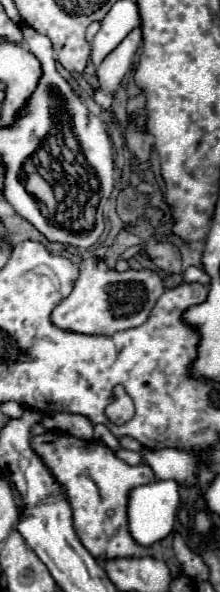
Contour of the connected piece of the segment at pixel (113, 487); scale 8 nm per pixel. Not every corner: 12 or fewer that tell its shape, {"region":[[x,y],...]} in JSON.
{"region":[[61,432],[31,440],[93,558],[143,558],[127,494],[155,476]]}

